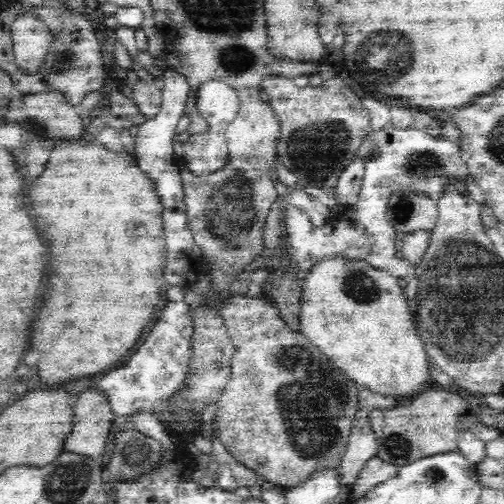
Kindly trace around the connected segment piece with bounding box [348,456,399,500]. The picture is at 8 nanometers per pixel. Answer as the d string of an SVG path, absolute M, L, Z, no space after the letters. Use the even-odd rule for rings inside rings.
M372 457L361 470L354 488L350 491L349 500L360 498L367 492L374 490L379 484L386 480L394 478L399 471L399 467L388 464L380 457Z

